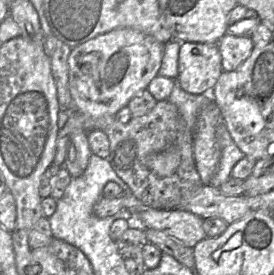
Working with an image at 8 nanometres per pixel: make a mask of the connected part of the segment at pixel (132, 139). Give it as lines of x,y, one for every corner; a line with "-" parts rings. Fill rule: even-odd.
168,99
157,101
147,114
132,117
127,123
119,122
115,115
92,116
73,108
65,126
58,131
52,164
64,165
71,136
81,130
101,130
108,136
110,153
107,160
115,173
128,185
131,193
146,207
162,210
183,209
203,186
194,160
193,131
186,125
177,107
-
169,147
177,148
181,162
174,174
159,177
145,166
145,158

